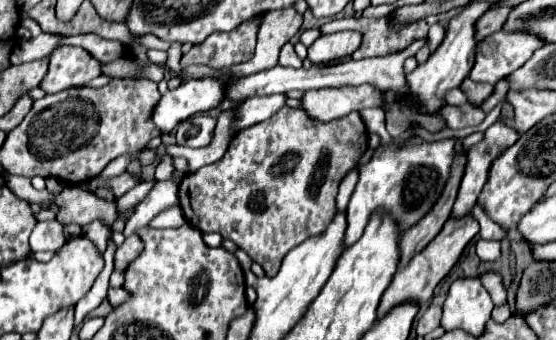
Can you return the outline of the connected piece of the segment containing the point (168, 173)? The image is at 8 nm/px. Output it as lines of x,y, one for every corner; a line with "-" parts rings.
166,156
158,166
156,166
156,180
174,180
176,184
180,184
182,178
174,176
174,166
172,166
172,158

